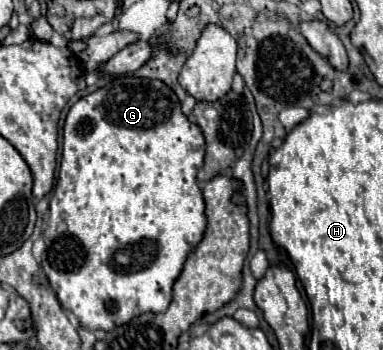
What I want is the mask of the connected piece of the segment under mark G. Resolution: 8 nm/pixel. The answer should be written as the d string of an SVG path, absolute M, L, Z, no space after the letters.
M117 76L103 88L99 88L93 94L83 96L67 114L65 126L63 126L63 152L61 152L61 164L59 164L59 176L57 184L51 196L49 204L49 218L43 230L43 242L45 242L45 252L41 258L43 272L47 274L51 286L55 288L57 300L61 306L71 312L79 324L87 330L113 330L121 324L127 324L131 318L145 314L145 312L165 312L169 302L171 302L171 286L175 278L179 276L183 262L187 254L191 252L193 246L199 244L205 232L205 202L203 194L197 186L197 172L203 166L203 156L205 156L205 138L199 130L199 126L191 124L183 112L179 98L175 92L159 82L159 80L149 80L149 78L135 78L135 76Z

